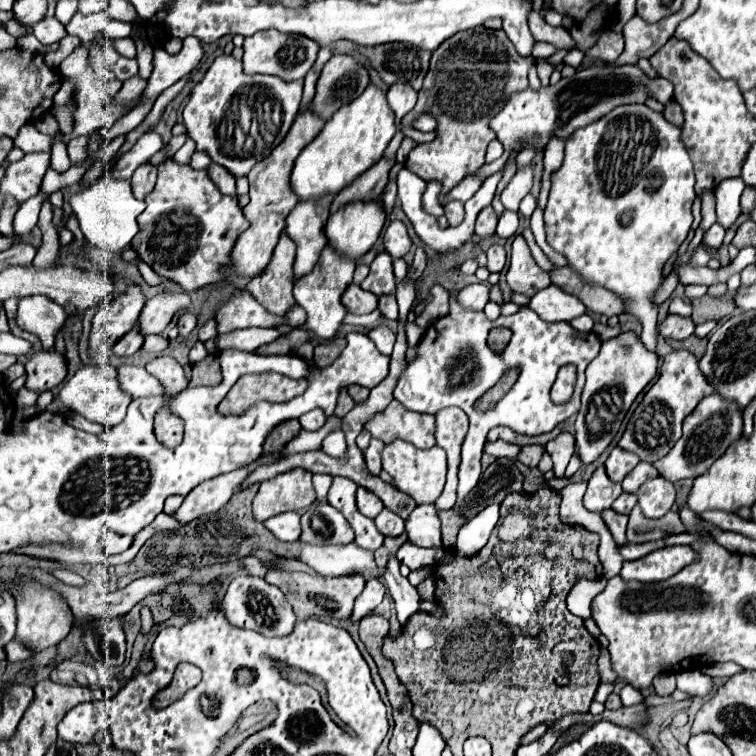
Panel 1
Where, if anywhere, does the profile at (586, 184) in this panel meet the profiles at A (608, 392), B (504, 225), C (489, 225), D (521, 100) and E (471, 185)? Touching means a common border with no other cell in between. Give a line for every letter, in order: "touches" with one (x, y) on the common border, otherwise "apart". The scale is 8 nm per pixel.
A: touches (646, 345)
B: apart
C: apart
D: touches (602, 116)
E: apart

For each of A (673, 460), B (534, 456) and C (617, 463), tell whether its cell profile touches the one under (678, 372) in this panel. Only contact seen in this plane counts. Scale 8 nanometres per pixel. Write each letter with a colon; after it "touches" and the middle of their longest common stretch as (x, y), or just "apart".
A: touches (682, 426)
B: apart
C: touches (631, 451)

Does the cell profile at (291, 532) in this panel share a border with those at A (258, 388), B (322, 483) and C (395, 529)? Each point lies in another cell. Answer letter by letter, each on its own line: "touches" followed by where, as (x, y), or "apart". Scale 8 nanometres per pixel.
A: apart
B: apart
C: apart

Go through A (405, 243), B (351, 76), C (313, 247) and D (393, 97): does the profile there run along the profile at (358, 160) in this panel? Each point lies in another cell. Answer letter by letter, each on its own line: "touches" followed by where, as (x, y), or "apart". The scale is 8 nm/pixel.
A: apart
B: touches (347, 103)
C: touches (316, 198)
D: touches (387, 103)

